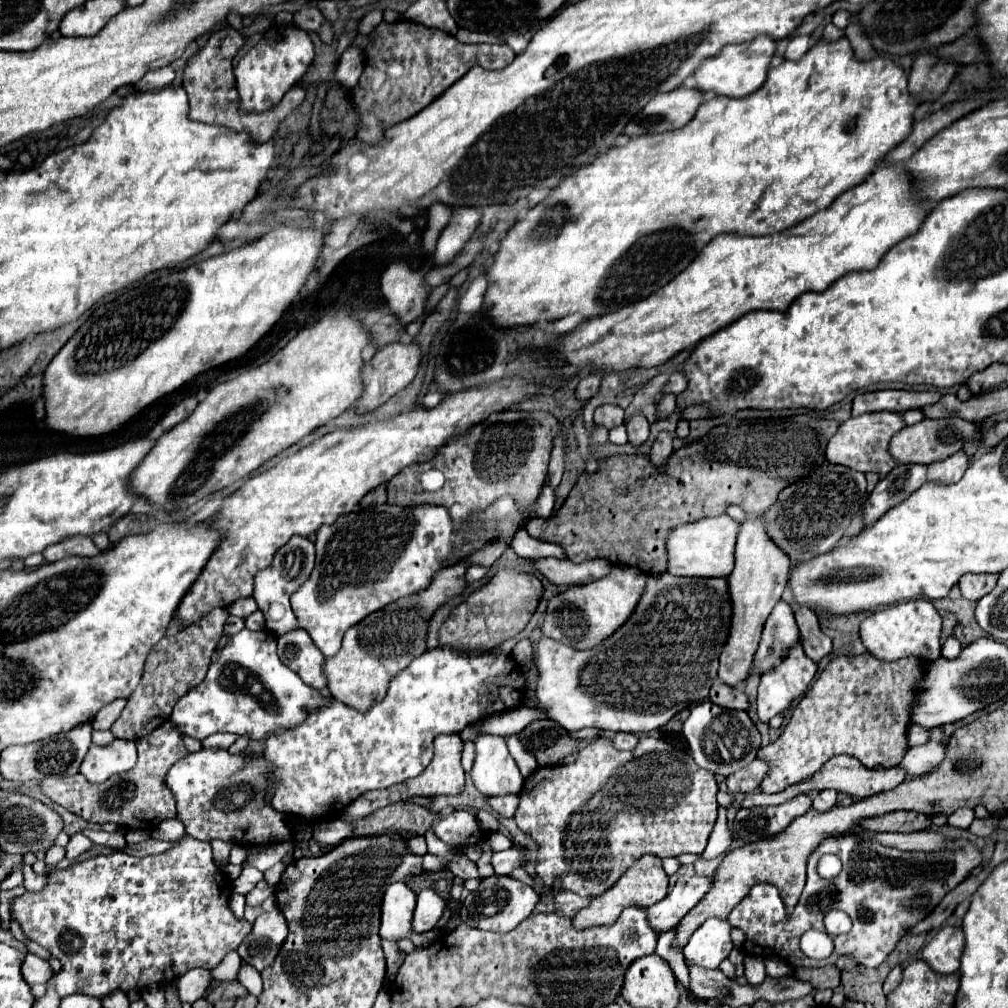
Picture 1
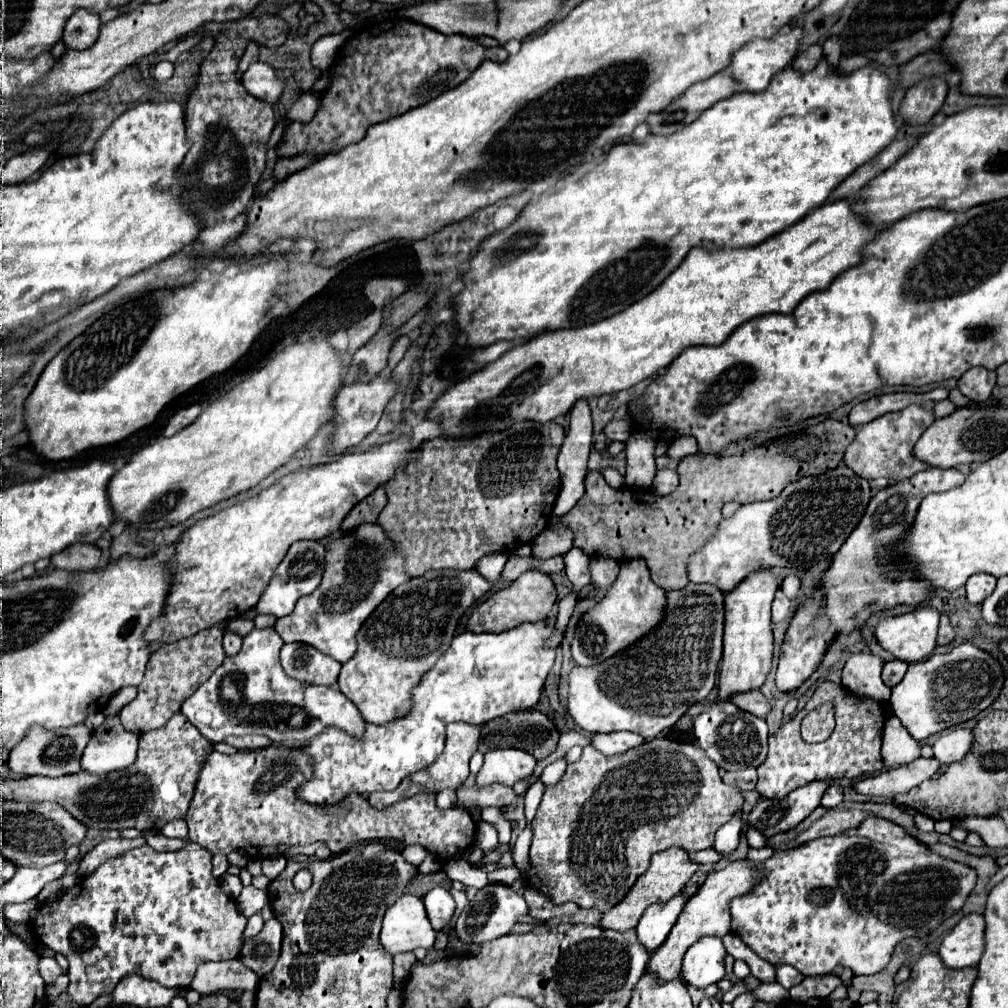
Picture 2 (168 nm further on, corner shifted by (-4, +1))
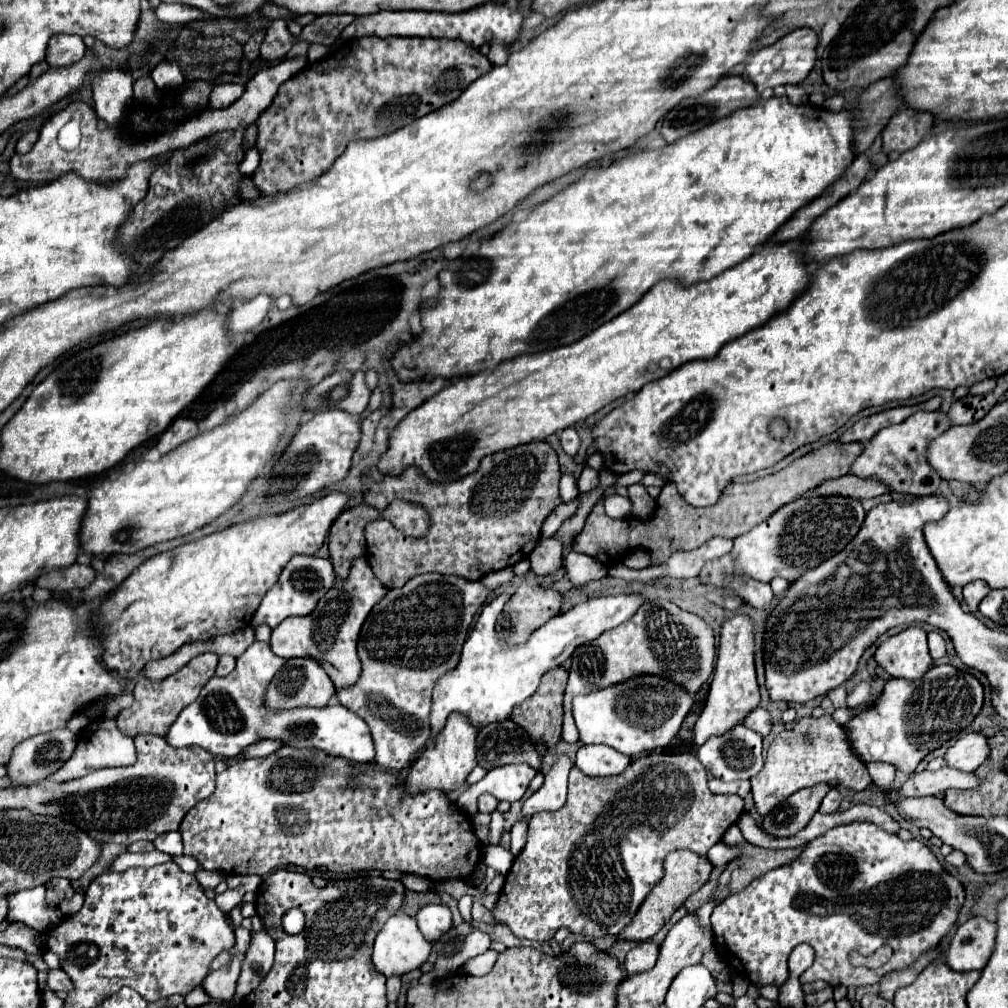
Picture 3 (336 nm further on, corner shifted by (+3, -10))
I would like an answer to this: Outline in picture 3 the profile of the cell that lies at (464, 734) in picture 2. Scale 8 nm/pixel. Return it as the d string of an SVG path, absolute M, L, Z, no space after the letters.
M452 713L444 725L444 729L434 739L434 747L428 747L416 763L412 763L410 773L406 777L406 789L410 793L438 789L438 791L454 791L466 783L470 771L478 765L476 761L476 735L478 729L470 723L470 719L462 713Z

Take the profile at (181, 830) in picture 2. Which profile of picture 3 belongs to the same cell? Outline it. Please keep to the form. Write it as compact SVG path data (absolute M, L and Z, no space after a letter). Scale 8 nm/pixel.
M178 831L158 835L158 839L154 839L154 845L158 851L164 851L168 855L182 855L182 837Z

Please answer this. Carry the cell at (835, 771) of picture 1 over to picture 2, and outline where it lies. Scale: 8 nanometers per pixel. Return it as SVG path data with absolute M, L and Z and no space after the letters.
M917 758L909 764L883 770L871 776L863 776L853 782L855 792L865 794L869 798L893 798L899 792L907 792L915 786L919 786L923 780L931 778L935 772L939 772L941 764L933 758Z

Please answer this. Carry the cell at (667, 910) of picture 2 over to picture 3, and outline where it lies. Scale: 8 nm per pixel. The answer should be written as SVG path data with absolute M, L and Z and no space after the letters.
M642 941L632 951L628 951L626 961L624 961L624 969L628 971L630 977L650 971L656 963L656 957L658 957L658 945L654 941Z

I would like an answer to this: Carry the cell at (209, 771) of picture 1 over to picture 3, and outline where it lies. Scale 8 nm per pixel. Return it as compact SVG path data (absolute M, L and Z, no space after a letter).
M282 747L276 753L268 755L268 757L252 757L252 759L244 759L236 765L226 767L224 773L220 773L216 777L216 791L200 801L196 807L192 807L186 817L180 823L180 835L184 841L184 855L194 857L204 869L208 871L222 871L222 873L240 873L240 875L268 875L270 871L282 867L282 865L296 865L296 867L304 867L304 869L316 869L320 865L324 865L328 871L332 873L354 873L354 871L366 871L366 869L380 869L380 871L402 871L406 875L420 875L420 877L428 877L430 881L446 881L446 879L462 879L462 877L470 877L476 863L480 861L480 853L482 853L482 843L480 839L474 835L472 829L472 821L470 817L466 819L464 813L460 813L456 803L450 803L450 799L446 797L446 793L442 791L424 791L424 793L408 793L406 787L398 781L396 775L382 771L378 767L360 767L354 761L342 759L342 757L334 757L334 755L326 755L324 751L318 749L294 749L294 747Z

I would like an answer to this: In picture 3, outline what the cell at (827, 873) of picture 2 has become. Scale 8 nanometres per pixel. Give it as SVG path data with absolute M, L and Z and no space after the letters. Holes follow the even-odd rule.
M850 823L838 827L838 837L834 837L832 829L832 841L830 837L826 841L826 833L812 839L792 863L756 877L742 893L730 895L716 905L712 911L714 949L730 971L748 977L758 987L780 987L788 981L788 955L800 943L808 943L816 951L812 967L800 975L802 985L814 981L826 981L832 987L876 985L886 973L912 965L924 951L940 943L954 927L964 895L964 885L940 865L922 841L902 841L898 835L890 835L874 823ZM882 945L890 945L894 951L882 967L866 969L850 963L850 953L870 955Z

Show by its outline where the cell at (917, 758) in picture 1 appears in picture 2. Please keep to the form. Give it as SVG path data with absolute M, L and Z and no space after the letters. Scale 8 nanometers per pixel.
M953 730L939 736L933 744L933 758L941 764L953 764L961 760L971 748L971 730Z

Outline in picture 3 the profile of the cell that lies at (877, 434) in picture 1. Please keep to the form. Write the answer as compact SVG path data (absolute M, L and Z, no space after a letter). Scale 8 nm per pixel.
M918 411L918 413L910 415L910 419L898 423L898 425L890 425L890 427L882 429L876 437L872 437L866 443L866 449L862 451L862 455L854 461L850 473L858 475L858 477L880 479L892 491L898 491L898 493L932 495L932 493L936 493L936 489L940 485L940 477L938 477L936 469L930 467L926 451L928 451L930 441L940 437L950 427L952 427L952 423L944 411L932 411L932 413Z

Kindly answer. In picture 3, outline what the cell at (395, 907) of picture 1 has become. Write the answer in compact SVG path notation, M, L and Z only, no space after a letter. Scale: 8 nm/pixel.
M398 911L398 915L390 917L386 921L386 925L382 927L382 931L376 935L372 963L374 963L376 971L380 971L386 977L392 977L392 975L402 977L404 973L410 973L414 969L420 969L426 963L426 959L430 955L430 949L432 949L432 945L418 931L416 919L412 919L412 917L404 915L402 911Z

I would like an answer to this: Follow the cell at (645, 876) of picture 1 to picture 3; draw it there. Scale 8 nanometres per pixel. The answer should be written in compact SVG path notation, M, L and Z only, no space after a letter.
M674 851L674 853L670 853L666 857L666 863L664 863L662 883L658 887L654 887L654 891L650 891L650 895L646 897L646 901L638 909L638 915L634 917L632 927L626 927L626 931L622 931L622 935L618 935L618 937L622 941L632 941L632 939L648 941L648 939L652 939L664 927L664 923L670 921L672 913L676 909L680 909L684 905L684 901L708 881L712 869L714 869L714 865L708 861L706 855L698 855L694 851Z

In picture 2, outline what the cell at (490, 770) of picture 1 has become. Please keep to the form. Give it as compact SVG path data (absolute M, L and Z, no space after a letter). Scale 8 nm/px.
M491 750L485 754L483 768L477 774L477 786L505 784L513 786L517 780L527 778L535 768L535 758L525 750Z

